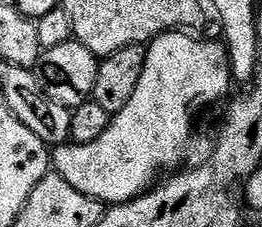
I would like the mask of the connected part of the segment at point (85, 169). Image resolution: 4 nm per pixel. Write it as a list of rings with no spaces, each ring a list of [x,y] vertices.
[[[173,31],[154,38],[147,46],[146,67],[142,67],[142,79],[138,79],[138,88],[130,98],[130,103],[114,114],[101,137],[94,143],[69,143],[51,150],[51,168],[59,177],[66,179],[74,191],[82,191],[82,195],[91,197],[93,201],[103,201],[108,207],[125,205],[153,188],[159,173],[167,174],[177,168],[175,165],[183,159],[184,148],[192,137],[192,120],[196,112],[222,100],[228,88],[234,85],[228,51],[223,44],[219,40],[199,41],[192,36],[196,35],[188,31]]]

